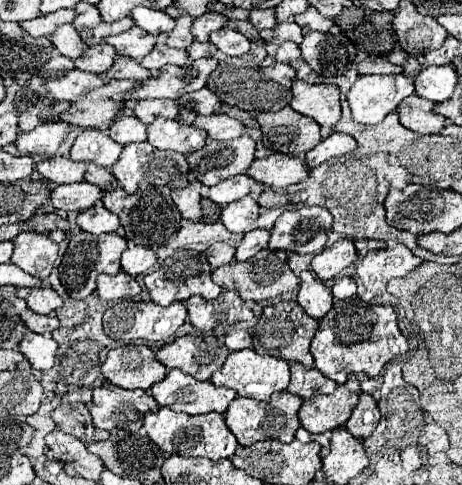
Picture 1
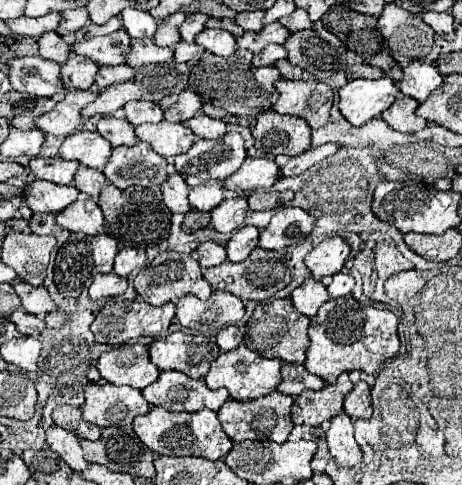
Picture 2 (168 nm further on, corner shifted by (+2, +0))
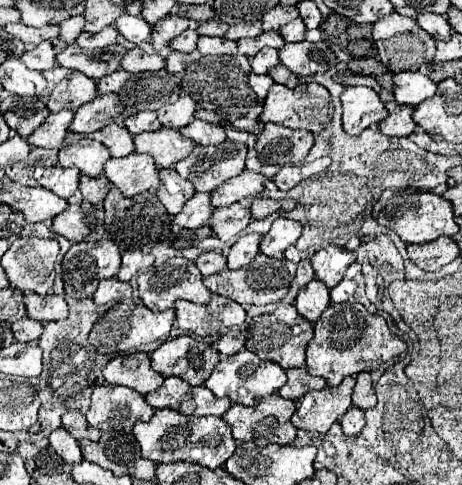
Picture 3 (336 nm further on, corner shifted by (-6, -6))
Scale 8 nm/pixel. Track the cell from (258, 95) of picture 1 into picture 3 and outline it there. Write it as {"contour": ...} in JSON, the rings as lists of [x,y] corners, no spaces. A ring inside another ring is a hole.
{"contour":[[[212,55],[212,57],[200,57],[192,61],[190,67],[182,71],[182,89],[198,103],[202,109],[216,111],[224,121],[236,121],[238,117],[248,117],[258,121],[260,111],[264,109],[264,99],[268,89],[274,85],[274,79],[270,75],[256,75],[250,69],[250,57],[242,55]]]}

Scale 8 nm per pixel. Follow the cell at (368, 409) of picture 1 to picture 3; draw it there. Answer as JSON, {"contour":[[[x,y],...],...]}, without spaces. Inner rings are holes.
{"contour":[[[358,373],[356,387],[352,393],[352,405],[366,411],[376,407],[376,395],[374,395],[374,383],[370,379],[370,373]]]}

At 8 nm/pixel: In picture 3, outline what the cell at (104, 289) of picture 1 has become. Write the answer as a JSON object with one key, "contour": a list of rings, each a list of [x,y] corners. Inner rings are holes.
{"contour":[[[110,277],[110,279],[104,279],[96,293],[94,293],[94,303],[96,305],[104,305],[108,301],[118,301],[118,299],[128,299],[132,295],[132,287],[130,283],[124,283],[124,281],[118,281],[116,277]]]}

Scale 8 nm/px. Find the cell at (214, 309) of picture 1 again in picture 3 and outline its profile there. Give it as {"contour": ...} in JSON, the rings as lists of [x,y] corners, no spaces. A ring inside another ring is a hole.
{"contour":[[[214,295],[206,305],[176,301],[174,309],[176,325],[198,337],[222,337],[228,329],[240,327],[246,321],[246,311],[242,305],[218,295]]]}

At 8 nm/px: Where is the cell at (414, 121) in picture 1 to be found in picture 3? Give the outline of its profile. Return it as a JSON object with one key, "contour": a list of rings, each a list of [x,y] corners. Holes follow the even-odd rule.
{"contour":[[[386,103],[390,115],[378,123],[380,131],[390,137],[408,137],[416,131],[416,123],[412,121],[414,107],[400,105],[400,103]]]}

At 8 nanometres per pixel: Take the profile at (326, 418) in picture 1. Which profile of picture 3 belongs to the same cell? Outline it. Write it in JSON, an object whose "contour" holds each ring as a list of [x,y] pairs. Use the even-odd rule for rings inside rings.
{"contour":[[[344,377],[338,387],[324,387],[322,391],[312,391],[296,399],[292,423],[304,431],[326,433],[350,409],[354,383],[354,377]]]}

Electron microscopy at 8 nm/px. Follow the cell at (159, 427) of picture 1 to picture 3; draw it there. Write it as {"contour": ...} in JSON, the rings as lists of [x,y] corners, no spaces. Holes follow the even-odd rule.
{"contour":[[[156,409],[148,423],[138,421],[134,425],[134,437],[142,447],[142,455],[154,463],[190,461],[208,469],[216,469],[222,467],[236,449],[230,427],[222,421],[222,417],[184,417],[170,409]]]}

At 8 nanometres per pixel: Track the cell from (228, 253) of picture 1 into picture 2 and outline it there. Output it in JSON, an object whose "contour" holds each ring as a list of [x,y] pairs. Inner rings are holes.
{"contour":[[[208,241],[208,243],[198,245],[196,259],[202,269],[208,269],[208,267],[214,267],[214,265],[220,265],[226,261],[226,249],[214,241]]]}

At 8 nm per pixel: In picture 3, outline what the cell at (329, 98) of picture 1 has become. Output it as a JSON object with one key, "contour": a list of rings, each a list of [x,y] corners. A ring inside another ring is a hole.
{"contour":[[[304,83],[298,85],[296,89],[288,89],[286,85],[272,85],[264,101],[264,111],[260,119],[264,123],[272,121],[290,129],[306,129],[310,133],[320,133],[332,121],[332,115],[334,115],[334,103],[328,89],[318,83]]]}

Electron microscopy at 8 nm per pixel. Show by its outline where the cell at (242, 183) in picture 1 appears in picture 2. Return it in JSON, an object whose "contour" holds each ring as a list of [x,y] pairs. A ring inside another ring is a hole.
{"contour":[[[206,181],[198,187],[190,189],[188,201],[192,209],[198,211],[212,211],[216,205],[220,205],[220,201],[224,199],[224,187],[220,181]]]}

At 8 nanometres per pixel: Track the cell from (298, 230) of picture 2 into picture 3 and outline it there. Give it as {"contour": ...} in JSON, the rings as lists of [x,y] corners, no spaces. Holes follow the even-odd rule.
{"contour":[[[276,219],[260,243],[260,251],[270,257],[282,257],[284,251],[302,235],[302,223],[292,219]]]}

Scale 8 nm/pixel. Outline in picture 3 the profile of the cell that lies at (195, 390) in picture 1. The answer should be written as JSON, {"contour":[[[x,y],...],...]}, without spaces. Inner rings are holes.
{"contour":[[[166,377],[164,383],[154,391],[146,395],[146,401],[154,409],[174,409],[182,415],[216,415],[222,417],[230,409],[230,399],[222,397],[218,399],[210,389],[204,385],[192,387],[180,377]]]}

